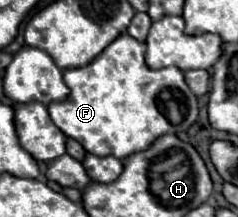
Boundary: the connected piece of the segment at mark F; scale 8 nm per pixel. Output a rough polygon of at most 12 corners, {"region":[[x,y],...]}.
{"region":[[123,33],[47,107],[87,153],[125,159],[197,121],[177,67]]}

